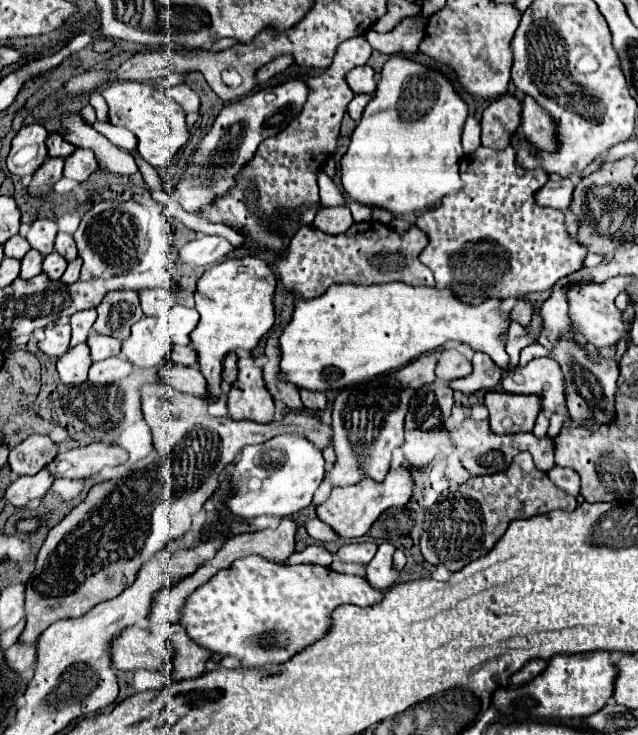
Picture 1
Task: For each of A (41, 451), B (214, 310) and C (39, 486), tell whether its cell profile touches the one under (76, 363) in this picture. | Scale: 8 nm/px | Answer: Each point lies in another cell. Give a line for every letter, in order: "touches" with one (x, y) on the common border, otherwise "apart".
A: apart
B: apart
C: apart

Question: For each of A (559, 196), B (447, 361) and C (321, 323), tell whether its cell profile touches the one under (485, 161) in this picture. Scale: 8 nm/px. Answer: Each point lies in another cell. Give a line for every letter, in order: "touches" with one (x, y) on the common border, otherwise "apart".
A: touches (543, 205)
B: apart
C: touches (463, 301)

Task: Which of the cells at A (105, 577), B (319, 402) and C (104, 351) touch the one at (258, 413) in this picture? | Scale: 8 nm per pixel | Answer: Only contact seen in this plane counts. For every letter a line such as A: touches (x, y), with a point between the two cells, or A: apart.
A: touches (250, 420)
B: apart
C: apart

